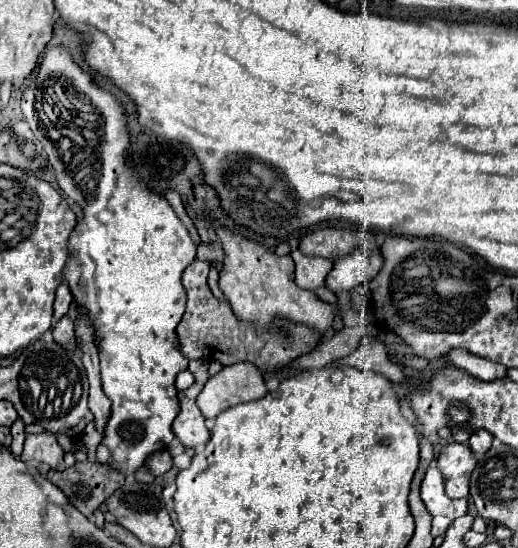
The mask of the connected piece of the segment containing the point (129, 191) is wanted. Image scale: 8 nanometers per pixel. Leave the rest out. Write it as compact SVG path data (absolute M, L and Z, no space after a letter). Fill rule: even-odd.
M54 46L44 52L40 64L26 82L20 106L24 120L50 160L58 188L82 210L82 220L68 238L70 254L62 278L66 280L76 306L82 306L86 318L94 324L102 390L112 402L104 444L112 450L114 468L124 474L134 474L152 452L166 450L174 440L172 420L180 412L174 380L176 374L188 366L186 356L178 352L176 336L176 326L184 314L182 272L196 258L196 244L168 200L154 194L140 182L138 172L128 166L130 134L126 126L126 108L112 92L96 86L94 78L72 60L68 48Z

